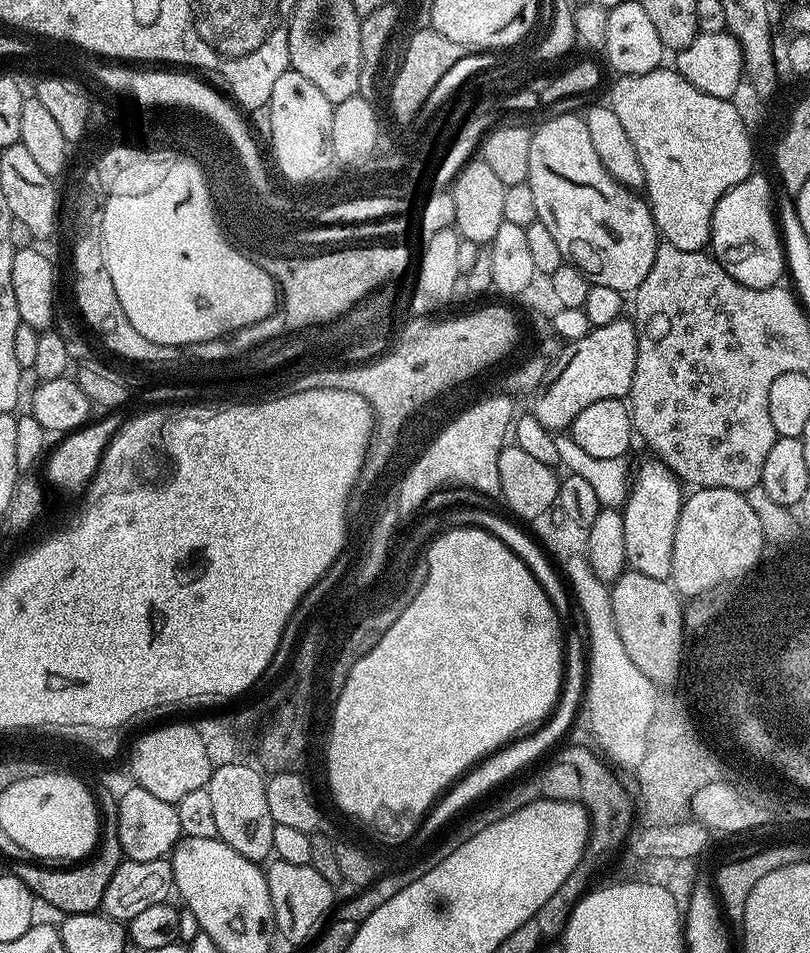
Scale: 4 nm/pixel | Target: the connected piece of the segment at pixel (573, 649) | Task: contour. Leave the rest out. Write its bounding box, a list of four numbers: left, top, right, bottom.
[418,641,586,839]

